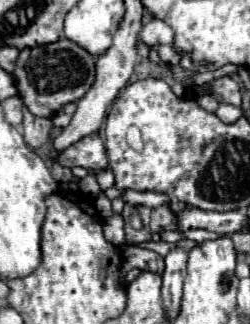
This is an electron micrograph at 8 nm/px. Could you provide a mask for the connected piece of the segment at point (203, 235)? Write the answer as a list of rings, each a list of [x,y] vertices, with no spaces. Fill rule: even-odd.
[[[189,228],[187,232],[181,232],[183,238],[189,238],[189,240],[195,240],[195,242],[205,242],[205,240],[213,240],[213,238],[219,238],[215,232],[207,232],[207,230],[197,230],[197,228]]]

